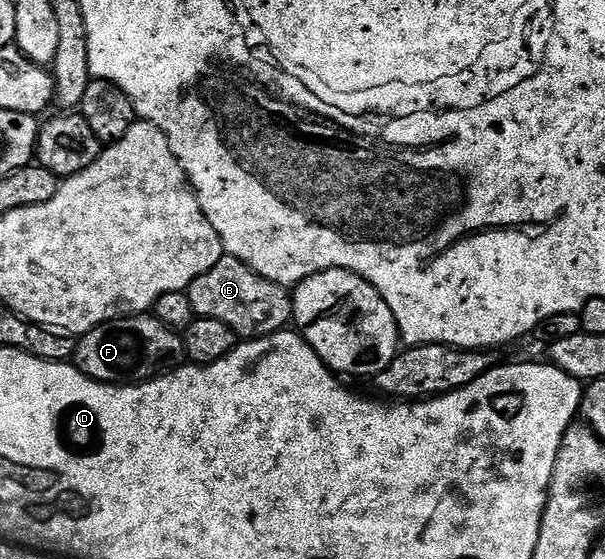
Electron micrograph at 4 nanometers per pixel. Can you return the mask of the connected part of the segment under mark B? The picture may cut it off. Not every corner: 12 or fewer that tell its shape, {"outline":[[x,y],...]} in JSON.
{"outline":[[224,254],[186,290],[200,319],[260,339],[293,319],[288,288]]}

